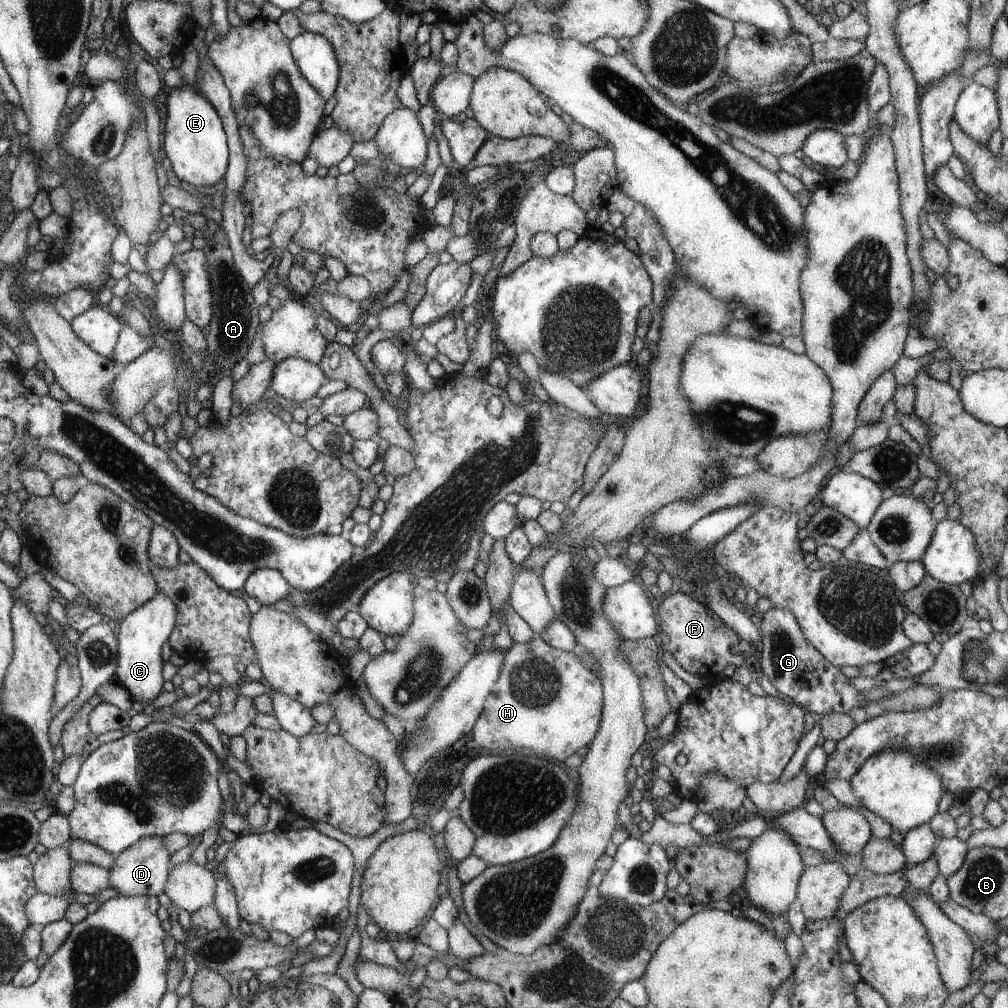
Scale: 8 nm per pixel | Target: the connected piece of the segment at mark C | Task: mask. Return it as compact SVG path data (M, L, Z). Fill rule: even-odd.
M160 591L135 613L124 618L118 628L118 659L114 680L128 690L137 709L149 704L162 692L162 644L171 637L178 622L178 608L171 596Z

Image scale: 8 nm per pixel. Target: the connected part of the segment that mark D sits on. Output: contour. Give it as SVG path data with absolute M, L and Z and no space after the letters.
M144 837L143 840L137 841L131 848L116 856L110 877L111 887L116 889L119 895L128 897L135 895L158 897L167 889L171 854L172 852L167 850L164 837Z

